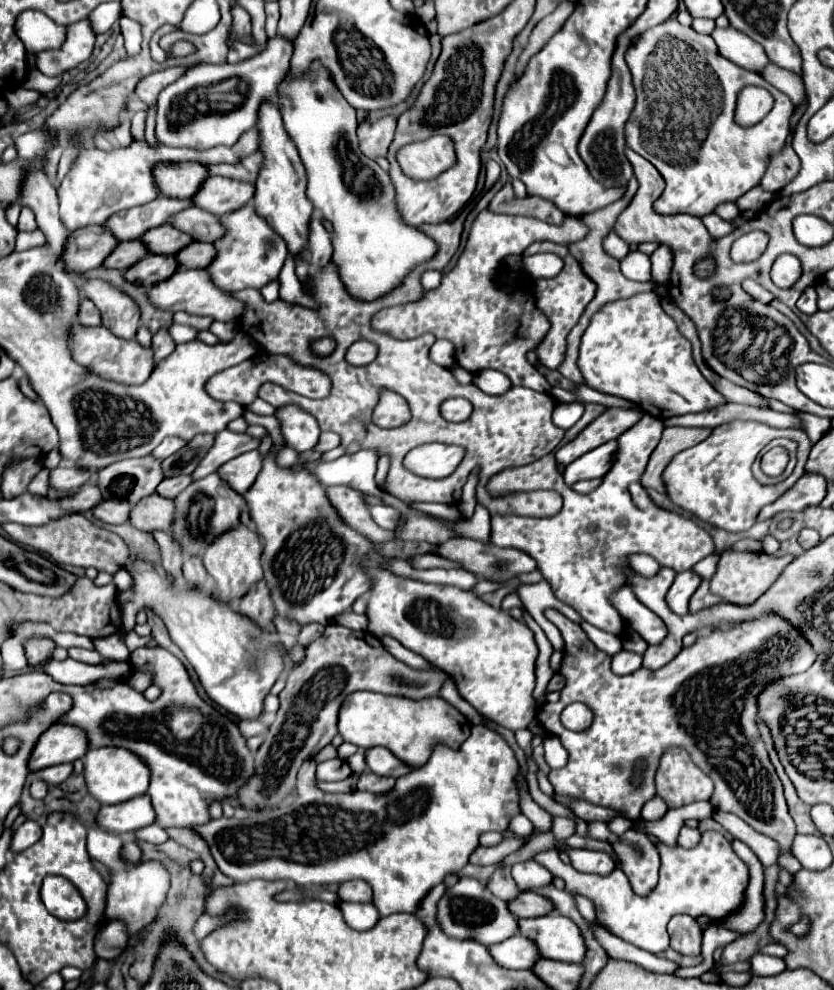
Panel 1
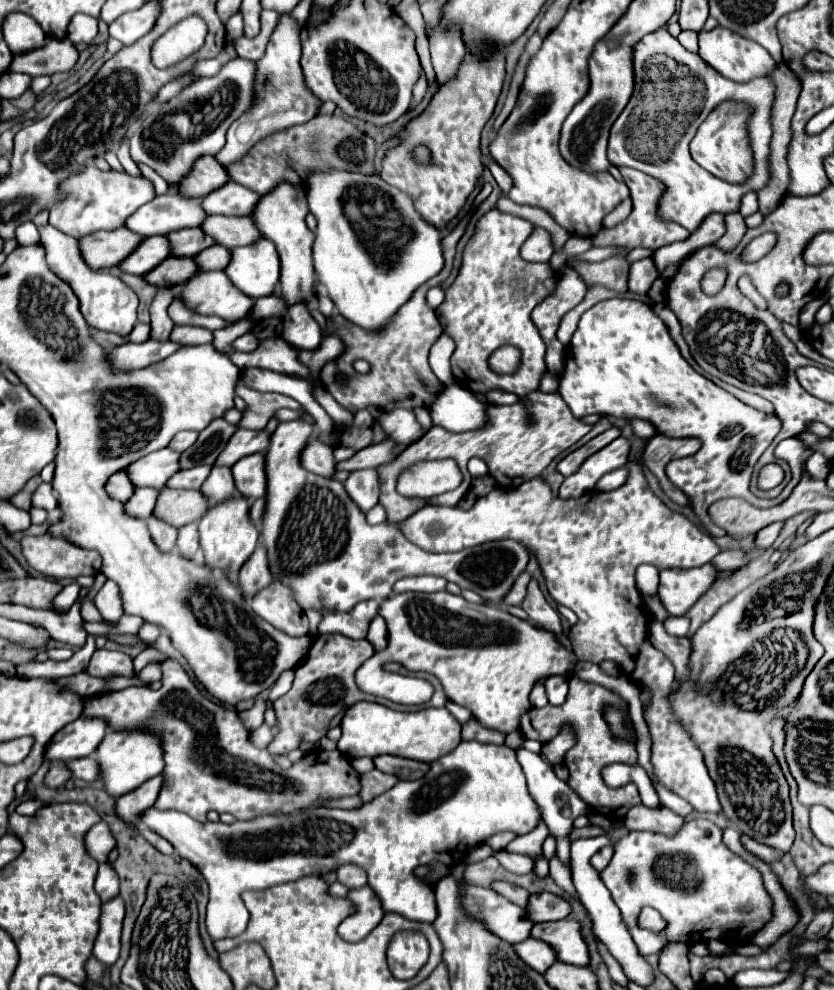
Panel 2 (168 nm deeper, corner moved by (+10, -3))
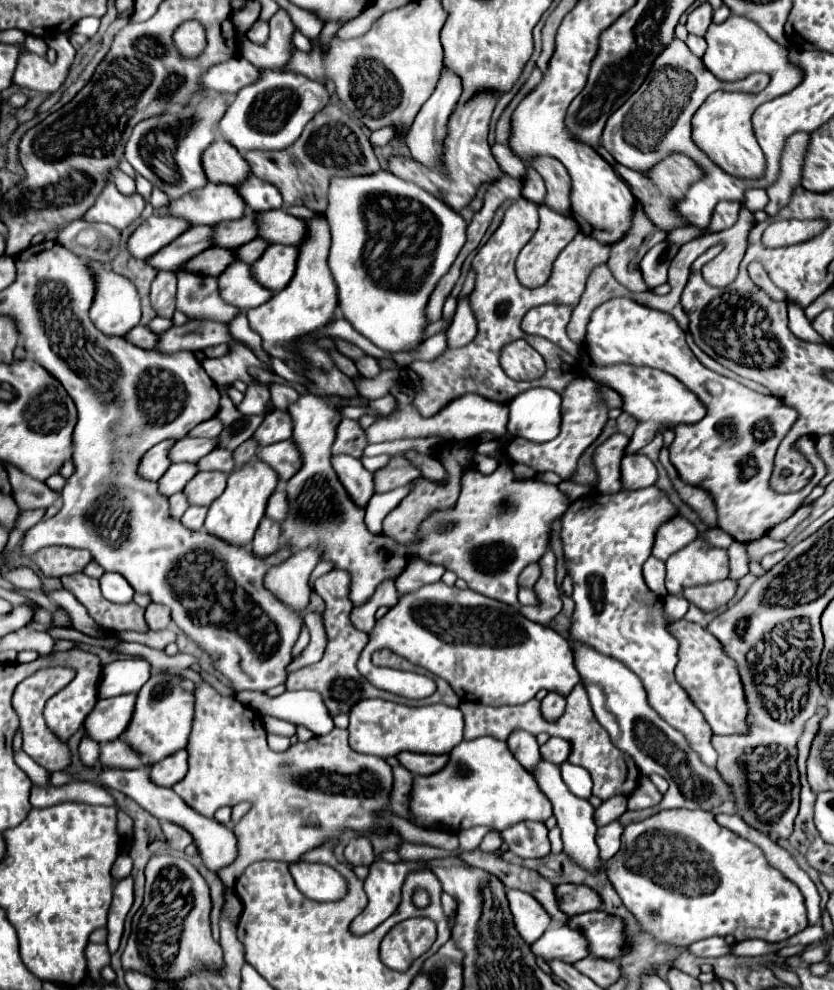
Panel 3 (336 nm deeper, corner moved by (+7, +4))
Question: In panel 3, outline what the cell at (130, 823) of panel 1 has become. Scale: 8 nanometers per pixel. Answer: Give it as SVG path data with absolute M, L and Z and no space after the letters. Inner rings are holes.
M180 749L168 757L164 757L162 761L156 761L152 765L150 771L150 779L156 785L162 787L172 787L176 785L180 779L184 779L184 775L188 773L188 753L186 749Z

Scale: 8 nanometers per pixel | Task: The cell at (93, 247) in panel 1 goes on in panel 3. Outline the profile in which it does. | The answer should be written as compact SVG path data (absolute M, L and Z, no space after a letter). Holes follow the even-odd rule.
M152 215L132 233L128 239L128 251L138 259L148 259L190 227L192 225L188 225L188 221L178 217Z

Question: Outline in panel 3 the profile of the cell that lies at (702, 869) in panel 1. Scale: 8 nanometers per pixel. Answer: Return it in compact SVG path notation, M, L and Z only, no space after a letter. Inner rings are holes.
M668 809L638 823L630 823L622 835L622 847L606 863L608 879L624 905L636 915L642 927L662 943L688 947L712 935L734 935L736 941L762 939L782 943L808 927L806 905L800 889L778 869L770 867L762 849L714 821L710 811Z

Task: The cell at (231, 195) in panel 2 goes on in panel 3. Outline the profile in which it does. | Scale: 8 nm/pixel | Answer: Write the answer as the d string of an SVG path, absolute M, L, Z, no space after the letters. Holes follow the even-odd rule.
M252 175L238 187L238 193L252 211L270 211L282 207L280 191L274 185L268 185L268 181L260 181Z

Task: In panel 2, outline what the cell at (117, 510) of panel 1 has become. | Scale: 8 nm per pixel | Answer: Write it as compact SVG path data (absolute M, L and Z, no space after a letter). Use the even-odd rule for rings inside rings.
M139 488L139 490L125 502L125 512L129 512L131 516L137 516L137 518L147 520L147 518L151 516L151 512L153 512L157 494L159 494L159 490Z

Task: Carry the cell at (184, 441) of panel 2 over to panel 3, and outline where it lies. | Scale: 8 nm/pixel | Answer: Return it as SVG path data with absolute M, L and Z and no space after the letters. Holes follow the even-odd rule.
M212 417L212 419L196 425L188 435L190 437L216 437L216 435L220 435L222 429L224 429L222 421L218 417Z

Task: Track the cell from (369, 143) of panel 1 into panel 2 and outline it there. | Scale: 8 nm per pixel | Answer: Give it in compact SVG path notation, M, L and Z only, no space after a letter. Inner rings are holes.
M315 116L297 128L287 128L287 132L265 136L265 140L259 140L241 160L229 164L227 172L233 182L257 192L259 196L265 196L283 180L291 184L305 184L307 172L315 168L345 168L373 174L375 152L375 140L359 132L351 122L339 116Z

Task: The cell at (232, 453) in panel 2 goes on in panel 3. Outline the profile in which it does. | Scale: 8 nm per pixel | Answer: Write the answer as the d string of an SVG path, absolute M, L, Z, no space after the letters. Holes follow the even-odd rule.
M274 409L268 413L262 421L262 425L256 429L254 437L260 441L260 445L272 445L278 441L286 441L292 437L292 419L288 417L288 411Z

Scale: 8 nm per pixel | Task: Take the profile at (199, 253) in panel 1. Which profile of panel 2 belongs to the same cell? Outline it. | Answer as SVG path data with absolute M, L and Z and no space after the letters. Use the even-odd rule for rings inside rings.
M215 244L213 248L207 248L205 252L199 252L199 256L195 256L193 260L197 260L197 266L201 270L223 270L229 262L229 250Z

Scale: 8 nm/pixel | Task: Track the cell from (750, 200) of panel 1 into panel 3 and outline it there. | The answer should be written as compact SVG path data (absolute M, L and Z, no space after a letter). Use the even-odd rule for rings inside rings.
M748 189L748 193L744 195L744 207L750 209L752 213L764 209L766 203L768 203L768 195L764 189Z

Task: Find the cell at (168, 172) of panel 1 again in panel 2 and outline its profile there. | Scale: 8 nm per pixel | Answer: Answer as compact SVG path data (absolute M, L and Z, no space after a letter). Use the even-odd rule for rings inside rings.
M201 156L193 164L193 170L189 172L189 176L185 176L185 180L181 180L183 184L177 186L177 192L181 192L183 196L189 196L189 198L203 198L209 192L223 186L227 180L229 180L229 176L227 176L225 168L213 156Z

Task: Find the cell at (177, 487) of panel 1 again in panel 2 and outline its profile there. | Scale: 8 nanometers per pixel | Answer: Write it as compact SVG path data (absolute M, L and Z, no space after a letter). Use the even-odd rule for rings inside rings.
M195 466L195 468L189 468L189 470L179 470L169 478L165 488L189 488L189 490L195 490L195 488L199 488L203 484L203 480L209 476L209 472L211 472L211 466Z

